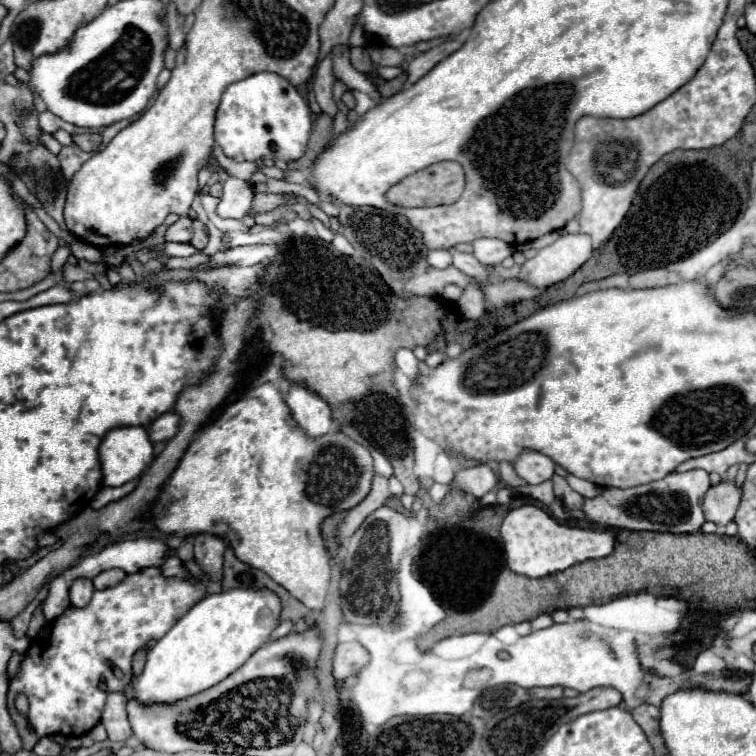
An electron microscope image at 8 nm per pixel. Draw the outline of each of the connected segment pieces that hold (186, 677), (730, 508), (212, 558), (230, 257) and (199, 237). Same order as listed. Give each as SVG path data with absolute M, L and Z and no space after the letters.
M228 589L204 597L148 651L146 669L134 681L136 699L144 705L174 703L220 683L230 673L240 669L248 661L248 657L270 639L270 633L280 623L280 611L282 601L270 589Z
M720 481L718 485L712 485L702 501L706 519L718 525L730 523L740 505L740 497L742 489L734 481Z
M198 533L194 537L194 559L200 563L200 567L212 579L222 577L222 553L224 553L224 549L226 549L224 539L218 535Z
M244 245L244 247L234 247L234 249L226 249L226 251L220 251L220 253L212 255L210 261L206 265L200 265L198 269L210 269L210 267L222 267L222 265L248 267L248 265L256 265L256 263L272 259L276 253L278 253L276 245Z
M194 219L194 237L192 237L192 245L194 245L196 249L202 249L202 247L206 247L206 243L208 243L206 227L204 227L204 223L200 223L198 219Z

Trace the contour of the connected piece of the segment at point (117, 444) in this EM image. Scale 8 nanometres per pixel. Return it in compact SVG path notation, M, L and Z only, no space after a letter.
M144 427L112 429L100 445L100 463L102 463L102 473L104 473L104 485L118 487L132 479L138 479L144 473L144 469L152 463L152 459L154 459L154 447L152 447L152 441L148 441L148 431Z

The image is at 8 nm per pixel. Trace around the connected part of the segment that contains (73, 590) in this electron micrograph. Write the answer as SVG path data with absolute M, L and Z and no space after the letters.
M78 577L70 587L70 603L74 607L84 607L84 605L88 605L92 593L94 593L92 581L86 577Z

